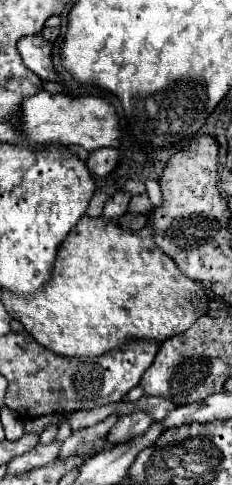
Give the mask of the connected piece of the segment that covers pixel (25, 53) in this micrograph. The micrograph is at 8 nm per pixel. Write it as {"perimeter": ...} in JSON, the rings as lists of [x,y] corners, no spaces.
{"perimeter":[[[45,28],[41,34],[23,36],[17,42],[17,50],[23,64],[31,68],[31,72],[35,72],[41,80],[51,80],[51,82],[57,80],[57,74],[51,64],[51,48],[57,36],[59,28]]]}

